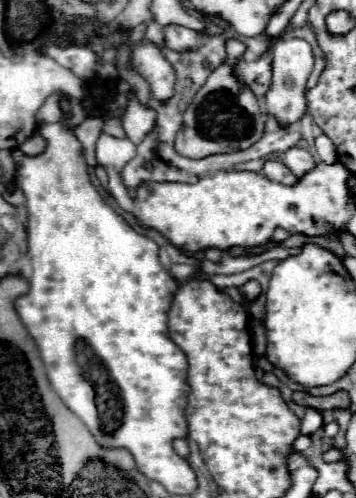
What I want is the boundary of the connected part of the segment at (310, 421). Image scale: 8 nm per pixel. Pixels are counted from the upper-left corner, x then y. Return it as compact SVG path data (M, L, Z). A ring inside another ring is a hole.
M308 410L302 424L300 424L300 434L306 434L306 436L314 434L320 426L322 426L322 416L318 412L314 412L314 410Z

